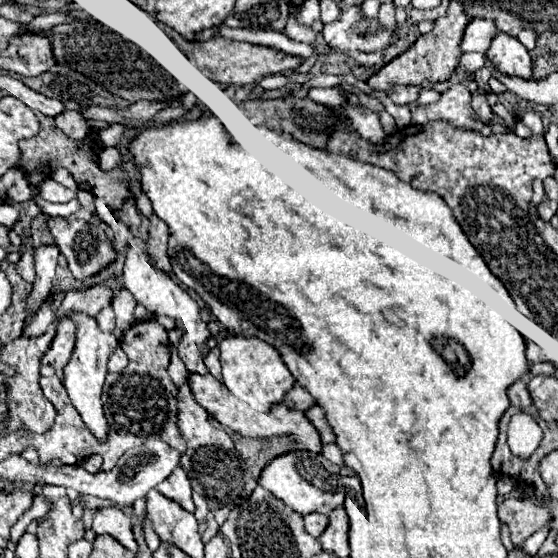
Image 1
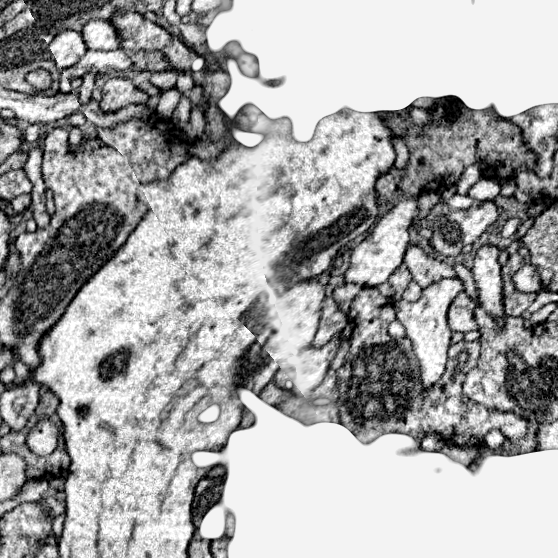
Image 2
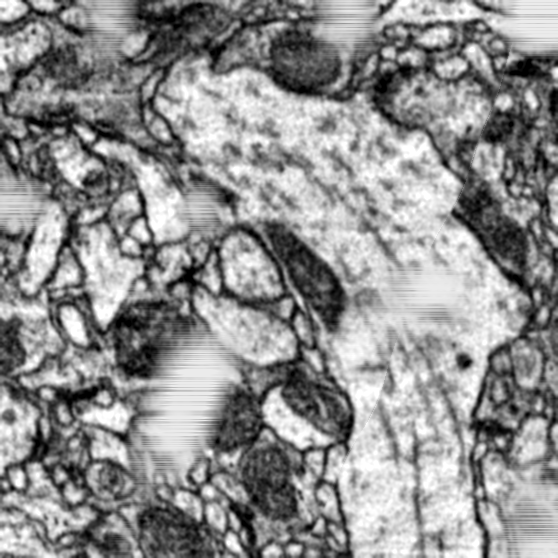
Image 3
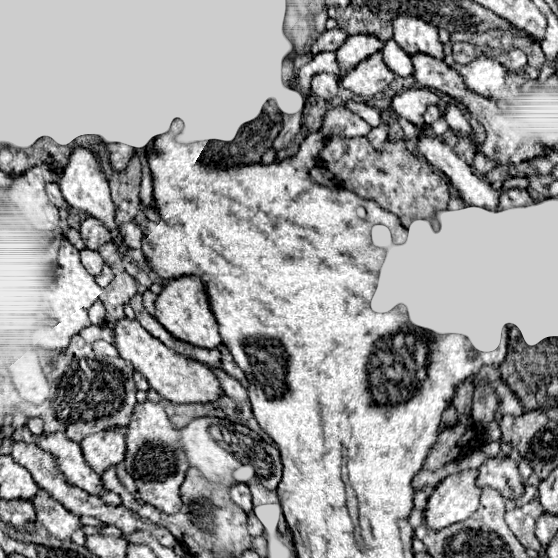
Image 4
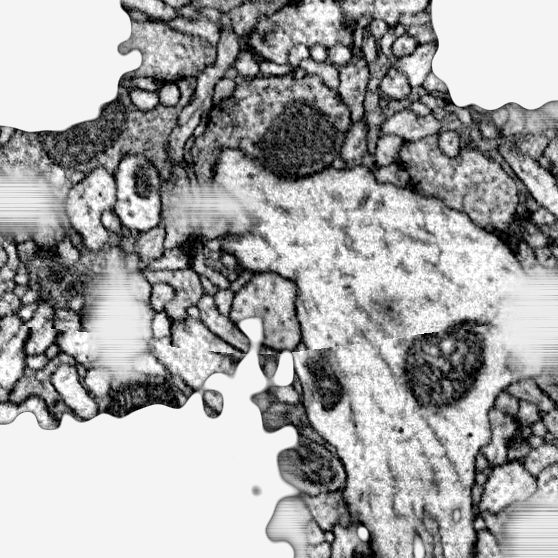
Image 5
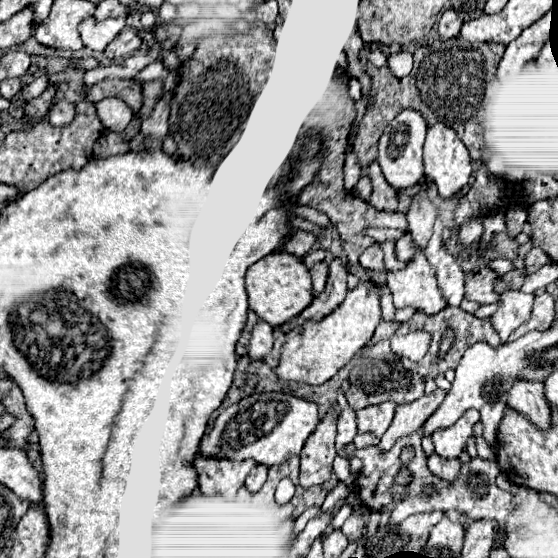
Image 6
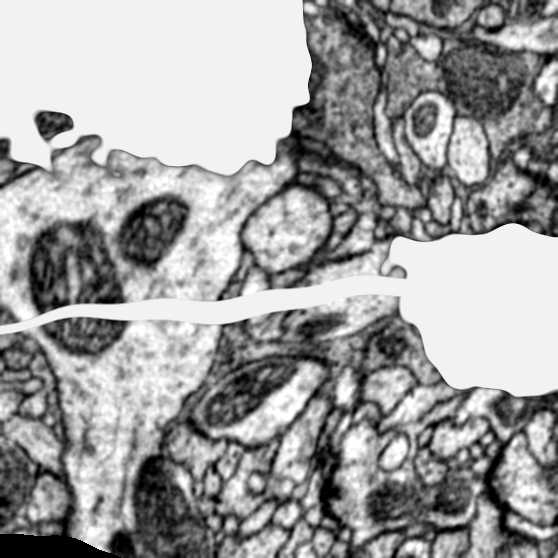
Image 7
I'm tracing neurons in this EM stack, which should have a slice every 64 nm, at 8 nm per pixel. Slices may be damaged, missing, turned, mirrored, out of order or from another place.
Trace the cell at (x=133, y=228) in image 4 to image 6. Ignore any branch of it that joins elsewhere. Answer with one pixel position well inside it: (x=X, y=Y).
(x=381, y=234)

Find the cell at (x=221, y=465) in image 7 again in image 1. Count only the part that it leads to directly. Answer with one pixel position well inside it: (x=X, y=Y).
(x=314, y=524)

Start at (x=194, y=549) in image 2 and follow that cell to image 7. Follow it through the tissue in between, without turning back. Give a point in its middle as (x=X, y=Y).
(x=181, y=445)

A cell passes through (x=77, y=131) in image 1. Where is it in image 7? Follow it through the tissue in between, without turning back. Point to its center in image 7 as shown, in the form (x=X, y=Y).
(x=492, y=16)

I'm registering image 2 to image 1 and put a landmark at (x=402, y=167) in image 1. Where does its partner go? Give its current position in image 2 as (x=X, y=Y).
(x=165, y=160)

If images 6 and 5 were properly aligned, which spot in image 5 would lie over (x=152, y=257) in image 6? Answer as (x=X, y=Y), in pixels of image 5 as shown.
(x=357, y=280)

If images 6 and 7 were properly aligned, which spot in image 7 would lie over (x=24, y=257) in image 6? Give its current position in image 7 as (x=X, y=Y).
(x=68, y=189)

